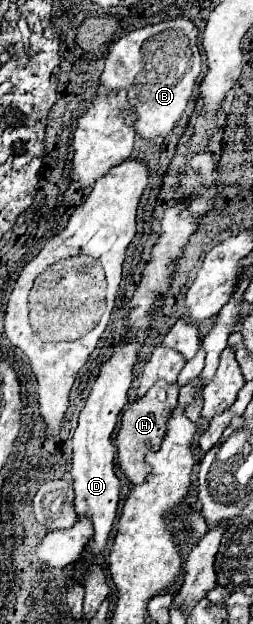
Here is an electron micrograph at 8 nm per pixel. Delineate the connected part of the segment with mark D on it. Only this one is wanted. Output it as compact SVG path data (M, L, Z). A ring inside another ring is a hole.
M140 330L136 344L122 342L114 348L114 356L102 366L102 370L100 370L100 374L94 382L94 388L92 388L86 404L84 404L84 410L80 412L78 428L76 428L74 438L72 438L74 452L72 452L72 470L70 470L70 474L74 478L76 514L90 518L92 524L94 524L94 538L82 554L84 560L90 560L94 554L104 550L110 528L112 528L112 522L118 514L120 480L114 472L116 446L112 442L112 434L114 434L114 428L118 424L118 414L126 406L126 392L132 384L132 368L138 360L138 350L144 344L144 338L146 338L146 332Z

